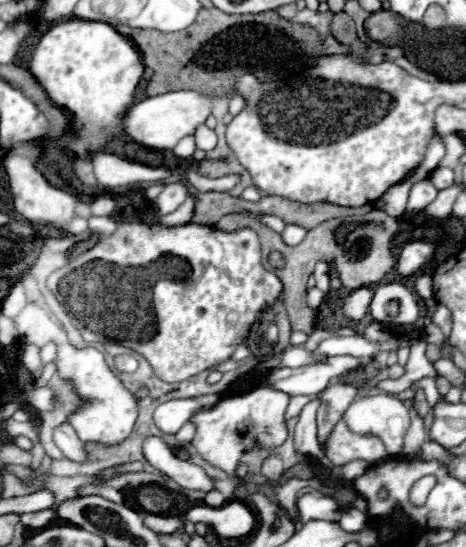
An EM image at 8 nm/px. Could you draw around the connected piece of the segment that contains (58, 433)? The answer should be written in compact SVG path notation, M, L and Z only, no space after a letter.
M70 424L58 426L54 430L54 440L66 458L70 458L74 462L86 462L88 460L88 450L86 450L84 442L78 440L78 436Z

